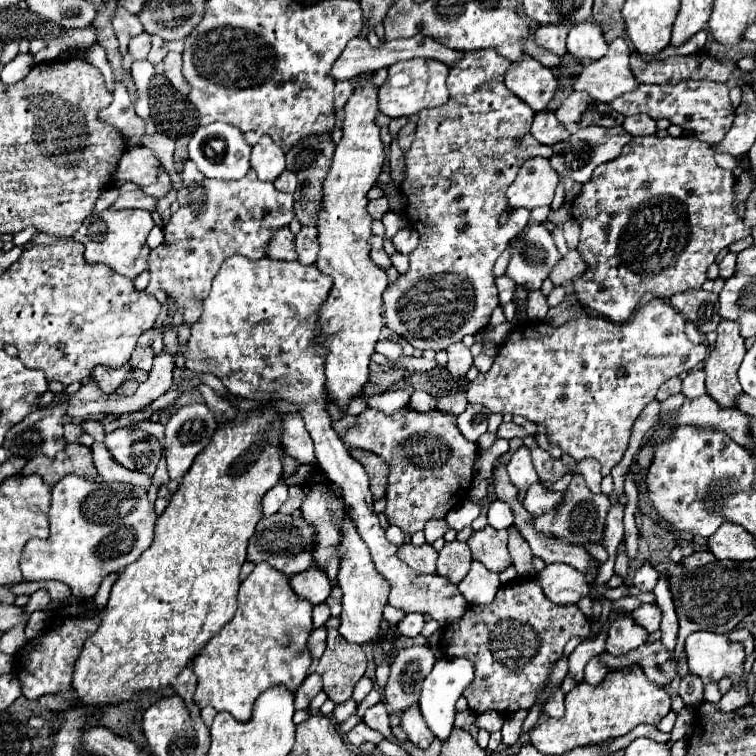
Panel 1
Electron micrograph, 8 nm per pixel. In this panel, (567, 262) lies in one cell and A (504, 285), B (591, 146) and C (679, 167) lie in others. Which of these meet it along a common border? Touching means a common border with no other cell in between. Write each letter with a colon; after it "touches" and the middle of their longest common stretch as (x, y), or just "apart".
A: apart
B: apart
C: touches (584, 262)

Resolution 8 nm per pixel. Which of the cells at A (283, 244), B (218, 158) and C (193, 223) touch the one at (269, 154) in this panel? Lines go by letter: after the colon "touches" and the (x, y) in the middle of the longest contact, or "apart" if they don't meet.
A: apart
B: touches (249, 157)
C: touches (258, 177)

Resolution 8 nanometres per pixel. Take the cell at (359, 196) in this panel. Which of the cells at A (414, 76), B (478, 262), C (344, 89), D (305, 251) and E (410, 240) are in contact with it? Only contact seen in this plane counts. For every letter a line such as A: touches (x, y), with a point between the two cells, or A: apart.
A: touches (377, 100)
B: touches (382, 303)
C: touches (349, 98)
D: touches (318, 244)
E: apart

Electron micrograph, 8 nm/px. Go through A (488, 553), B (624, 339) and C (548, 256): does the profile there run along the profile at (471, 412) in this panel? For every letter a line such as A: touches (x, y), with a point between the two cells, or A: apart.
A: apart
B: touches (482, 406)
C: apart

